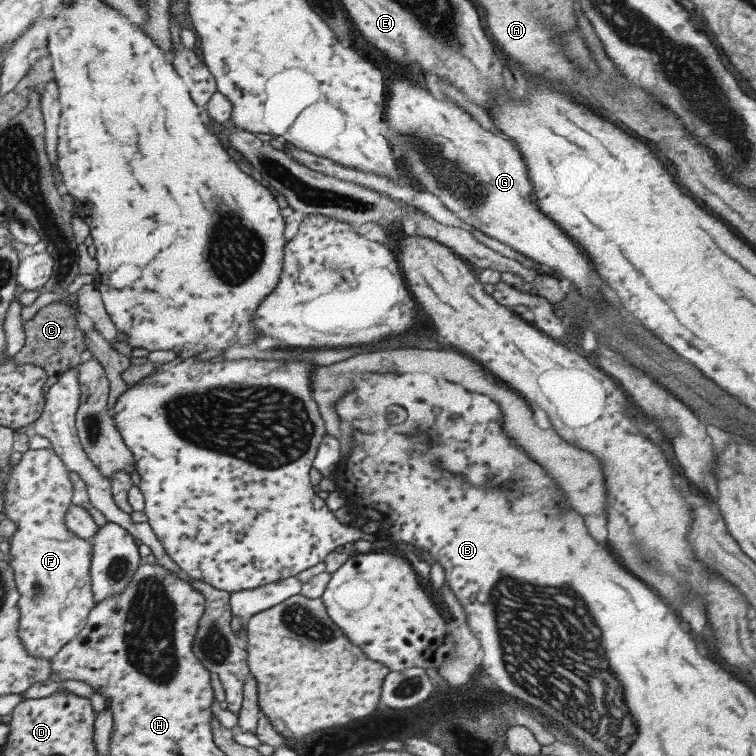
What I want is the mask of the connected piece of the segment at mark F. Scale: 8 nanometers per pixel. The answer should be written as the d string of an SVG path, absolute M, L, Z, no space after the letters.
M27 449L11 474L3 492L5 518L16 524L15 532L8 538L9 555L5 562L13 569L13 581L18 592L17 609L19 612L18 638L30 656L51 660L56 653L72 640L85 625L88 613L94 608L95 598L91 592L89 565L91 541L75 536L65 526L64 516L72 504L72 484L68 470L52 449Z

